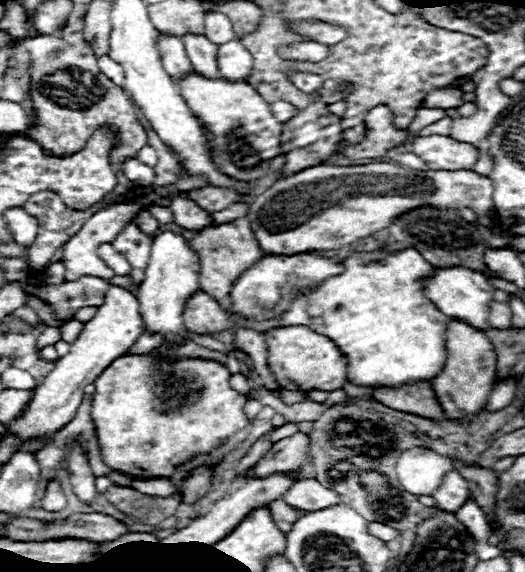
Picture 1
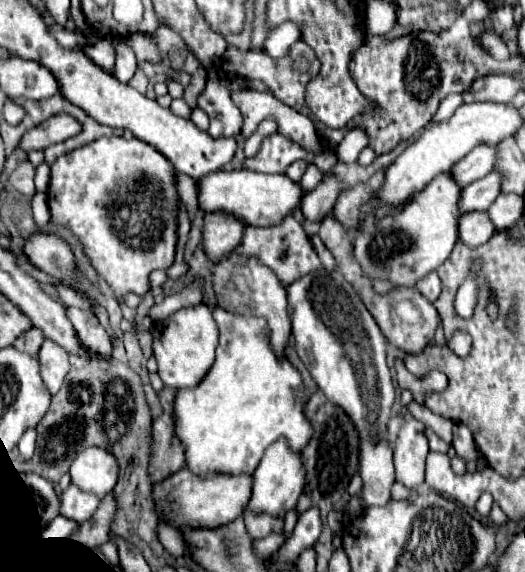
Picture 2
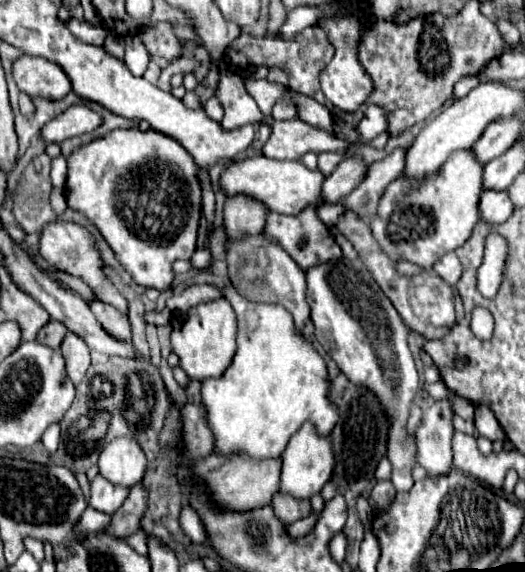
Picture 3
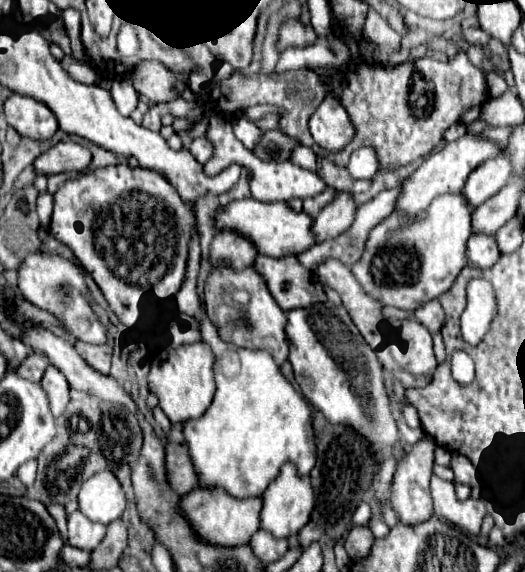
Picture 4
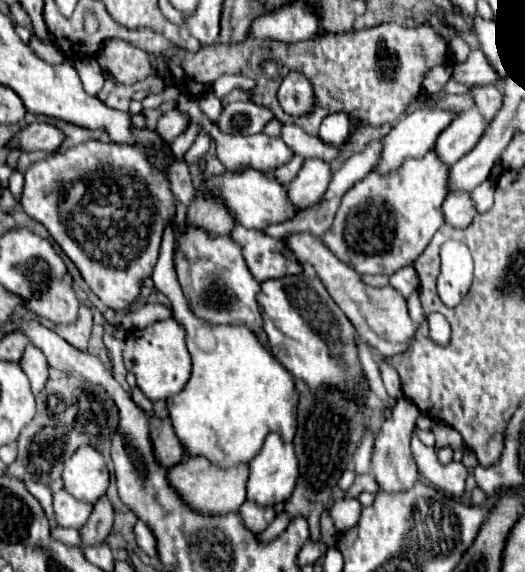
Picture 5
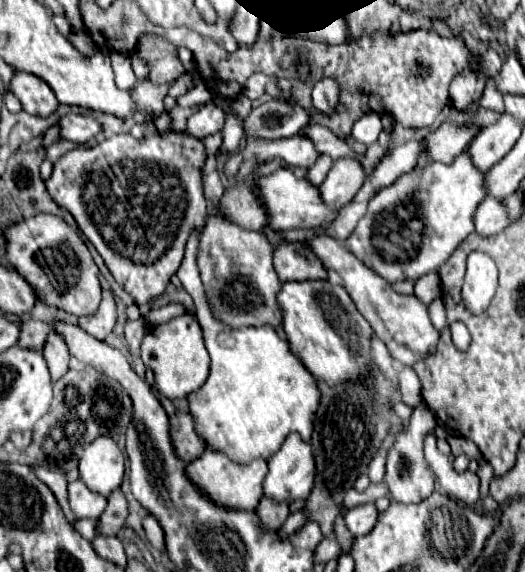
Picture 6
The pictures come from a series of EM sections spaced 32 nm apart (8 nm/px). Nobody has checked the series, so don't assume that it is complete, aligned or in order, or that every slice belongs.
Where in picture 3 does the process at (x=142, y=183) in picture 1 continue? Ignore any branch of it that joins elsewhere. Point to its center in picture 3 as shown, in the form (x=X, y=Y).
(x=375, y=122)

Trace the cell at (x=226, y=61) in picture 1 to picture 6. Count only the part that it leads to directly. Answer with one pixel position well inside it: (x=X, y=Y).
(x=492, y=217)

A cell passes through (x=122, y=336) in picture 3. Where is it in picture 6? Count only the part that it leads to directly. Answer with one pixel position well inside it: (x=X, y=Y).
(x=100, y=325)

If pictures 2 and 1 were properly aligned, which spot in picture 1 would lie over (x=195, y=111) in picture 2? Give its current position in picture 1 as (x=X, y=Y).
(x=77, y=318)

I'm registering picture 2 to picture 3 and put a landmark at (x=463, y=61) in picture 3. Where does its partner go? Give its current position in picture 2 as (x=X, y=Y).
(x=450, y=80)

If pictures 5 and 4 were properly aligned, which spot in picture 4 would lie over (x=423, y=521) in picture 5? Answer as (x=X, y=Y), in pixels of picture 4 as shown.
(x=438, y=557)

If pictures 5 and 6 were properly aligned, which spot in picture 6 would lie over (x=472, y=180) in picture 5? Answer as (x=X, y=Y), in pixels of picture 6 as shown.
(x=500, y=190)

